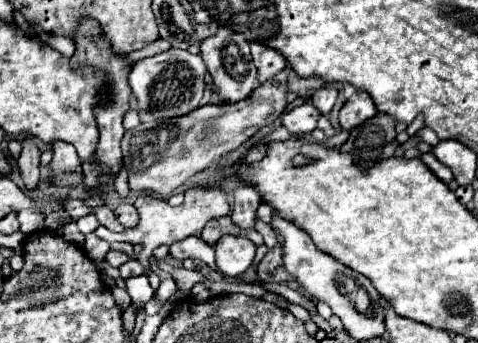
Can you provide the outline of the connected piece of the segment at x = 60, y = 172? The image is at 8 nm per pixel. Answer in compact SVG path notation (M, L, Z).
M52 143L52 179L60 185L74 185L82 179L82 163L76 155L76 149L68 143Z

